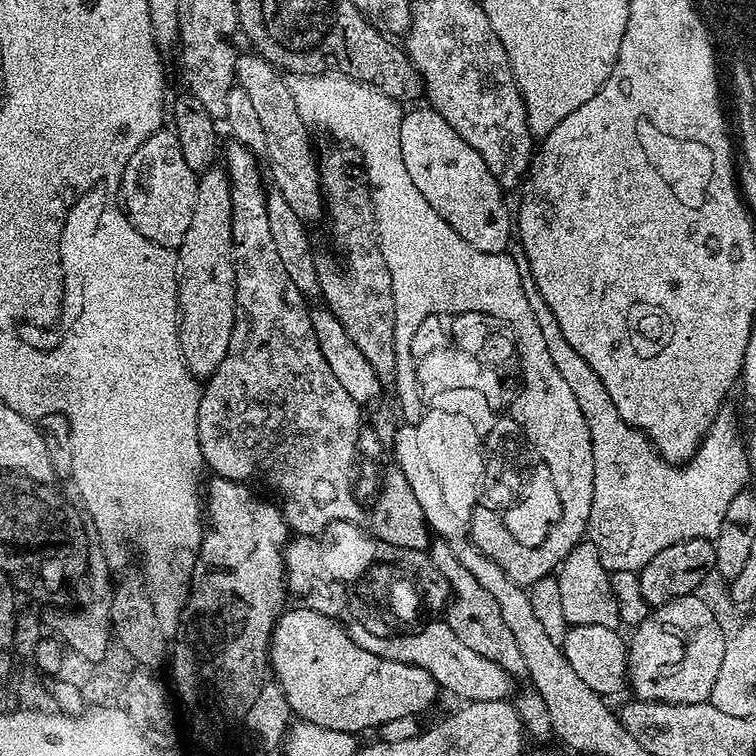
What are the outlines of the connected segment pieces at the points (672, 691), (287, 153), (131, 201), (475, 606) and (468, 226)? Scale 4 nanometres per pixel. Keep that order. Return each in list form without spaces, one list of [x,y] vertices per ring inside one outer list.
[[[699,595],[674,598],[674,602],[666,602],[661,608],[652,608],[647,618],[634,628],[632,640],[628,644],[628,684],[631,695],[638,700],[661,700],[667,704],[703,704],[711,697],[714,690],[714,678],[718,678],[718,669],[722,666],[722,654],[726,654],[726,631],[720,625],[716,612],[704,600],[699,600]]]
[[[255,51],[237,55],[235,83],[250,97],[250,103],[262,121],[262,130],[266,134],[266,146],[263,159],[268,159],[266,172],[274,183],[275,191],[286,198],[290,210],[298,214],[306,222],[323,221],[326,216],[326,201],[320,186],[320,166],[317,153],[312,153],[312,140],[308,137],[309,125],[304,123],[302,114],[298,114],[298,106],[294,106],[294,98],[288,89],[287,79],[281,69],[265,60]]]
[[[161,130],[150,134],[142,146],[130,154],[130,162],[126,162],[126,170],[120,179],[120,203],[134,230],[152,244],[169,250],[179,249],[182,238],[186,238],[186,229],[190,227],[190,217],[194,215],[197,179],[198,173],[190,170],[190,166],[186,166],[186,158],[182,158],[182,146],[178,146],[175,131]]]
[[[433,543],[430,555],[434,566],[438,566],[438,570],[442,570],[448,580],[450,599],[446,605],[446,622],[450,630],[454,630],[454,634],[458,634],[459,640],[466,642],[470,650],[478,650],[482,658],[490,658],[490,662],[502,666],[502,670],[506,670],[514,678],[527,677],[526,658],[522,658],[522,650],[518,650],[518,641],[510,626],[506,626],[506,618],[502,618],[502,610],[498,610],[494,594],[490,594],[490,590],[484,590],[478,578],[474,578],[474,574],[470,574],[470,570],[462,566],[449,544]]]
[[[431,106],[404,112],[400,127],[402,162],[414,181],[414,186],[422,190],[422,198],[442,214],[442,218],[474,250],[483,252],[502,252],[509,247],[514,236],[514,216],[508,212],[504,201],[505,189],[490,174],[482,154],[470,146]]]

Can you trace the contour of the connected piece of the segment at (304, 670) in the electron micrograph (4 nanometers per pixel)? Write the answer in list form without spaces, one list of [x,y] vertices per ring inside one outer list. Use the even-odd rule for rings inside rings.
[[[303,606],[291,608],[280,613],[272,631],[270,672],[285,692],[293,713],[301,721],[328,730],[359,734],[358,732],[376,728],[379,724],[392,724],[395,720],[416,716],[435,702],[438,685],[426,670],[372,654],[370,650],[362,650],[362,646],[352,640],[349,629],[339,624],[339,619]]]

